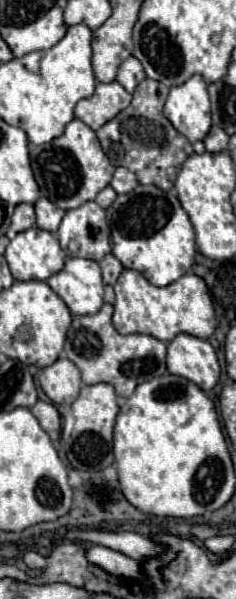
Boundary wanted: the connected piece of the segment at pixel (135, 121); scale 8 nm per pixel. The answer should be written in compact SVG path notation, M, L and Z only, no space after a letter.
M144 79L132 97L132 103L96 131L108 159L114 167L126 167L136 173L142 185L156 185L158 189L170 189L180 171L180 165L192 155L192 145L182 137L172 123L164 117L162 107L168 97L168 87L154 79Z

